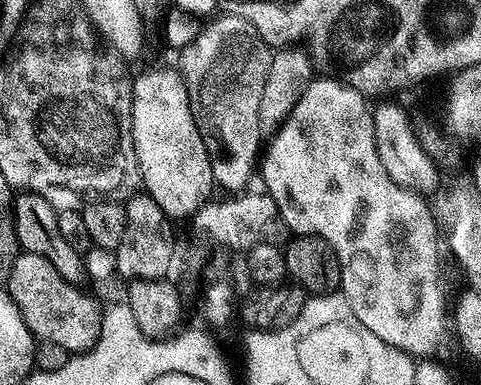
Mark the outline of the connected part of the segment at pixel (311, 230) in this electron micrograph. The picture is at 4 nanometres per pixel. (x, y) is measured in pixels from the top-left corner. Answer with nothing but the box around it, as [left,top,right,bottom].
[259,78,447,358]

